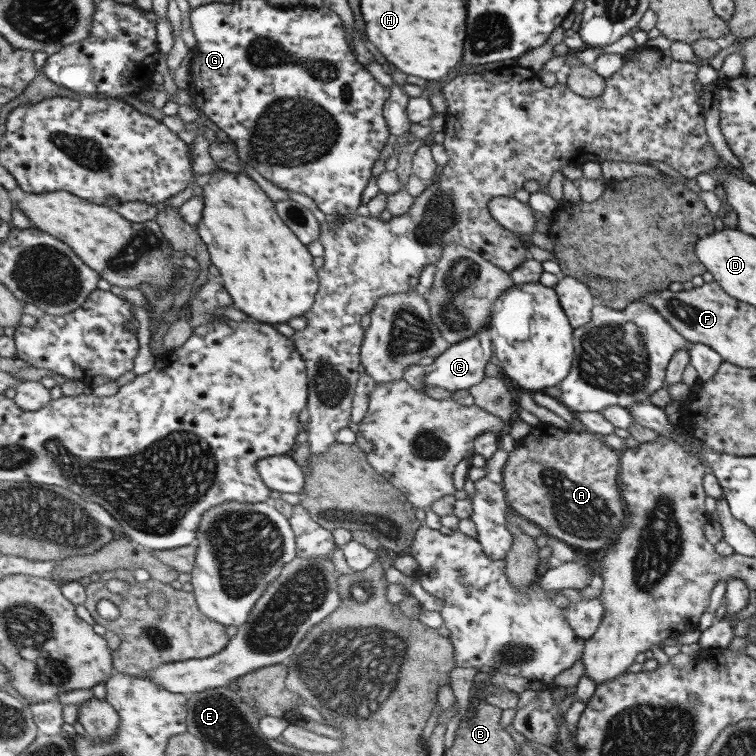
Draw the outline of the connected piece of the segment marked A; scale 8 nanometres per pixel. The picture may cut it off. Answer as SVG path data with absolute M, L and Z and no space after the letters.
M538 423L532 428L532 431L525 436L519 443L515 445L515 448L510 452L509 460L503 470L504 476L504 490L506 493L506 500L510 506L510 509L515 511L519 516L525 517L529 522L534 523L539 527L542 532L545 532L552 538L561 540L571 547L577 547L579 549L585 549L588 551L598 550L615 542L617 534L619 534L619 528L625 520L625 512L623 512L623 504L621 504L622 496L619 496L619 490L617 490L617 454L614 450L607 447L607 445L601 444L601 441L588 431L575 432L575 430L559 429L551 424Z

